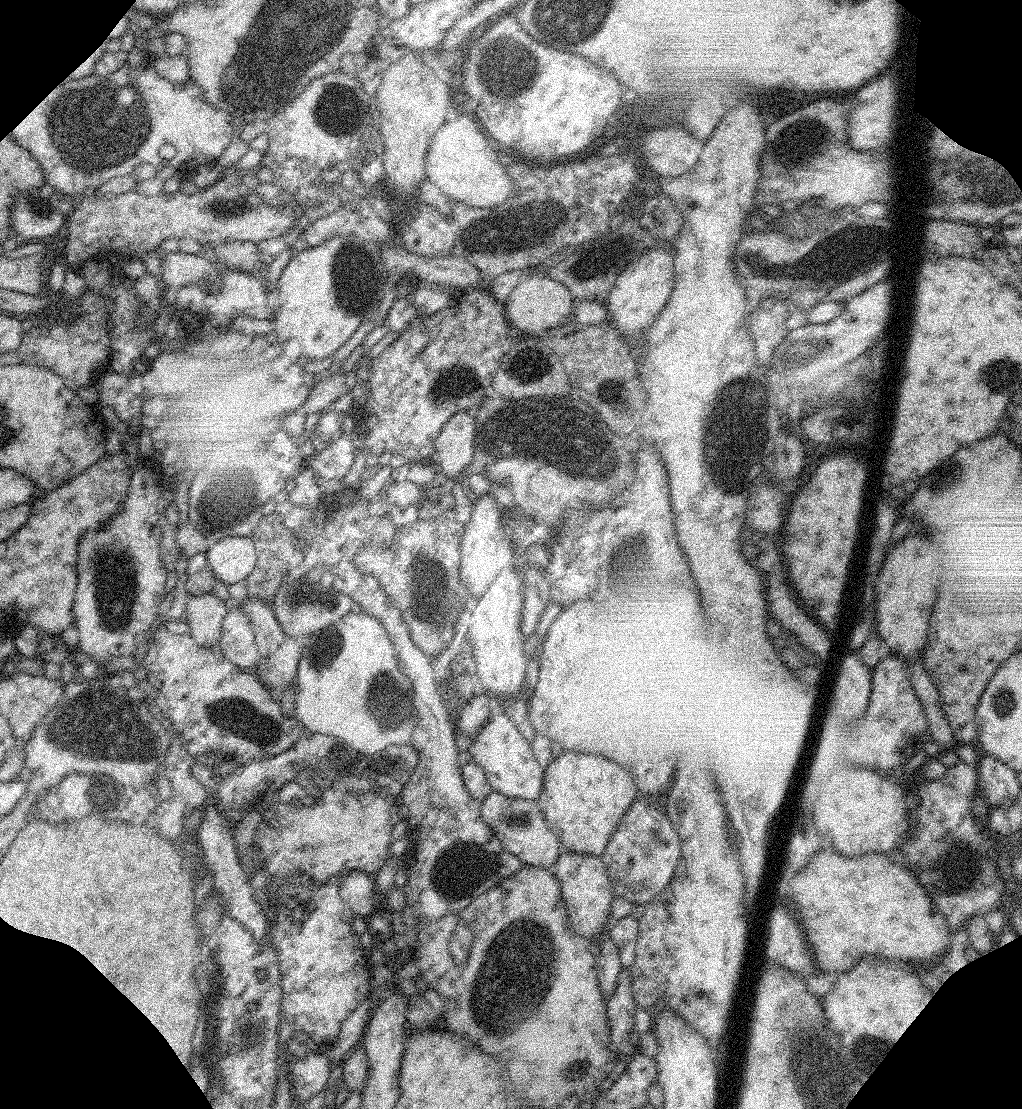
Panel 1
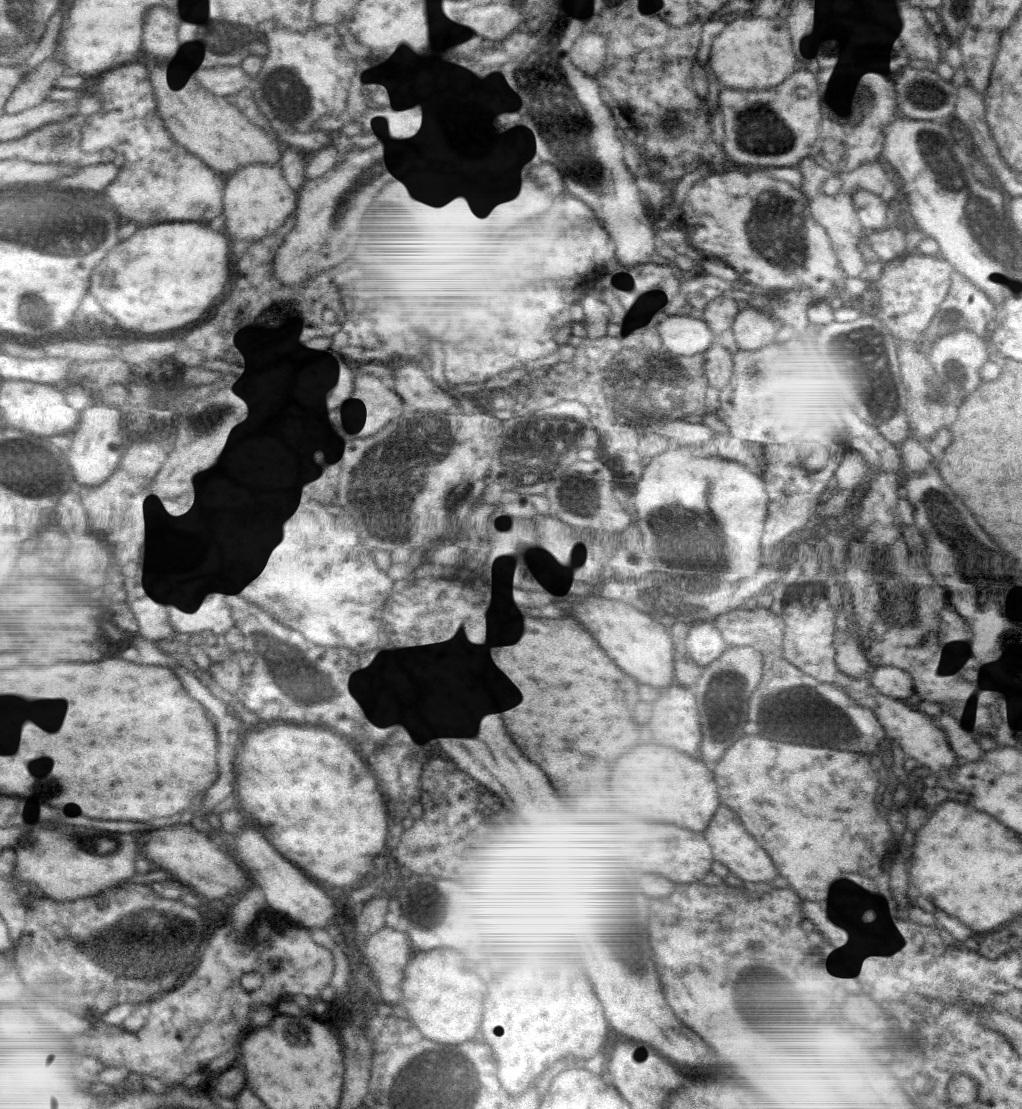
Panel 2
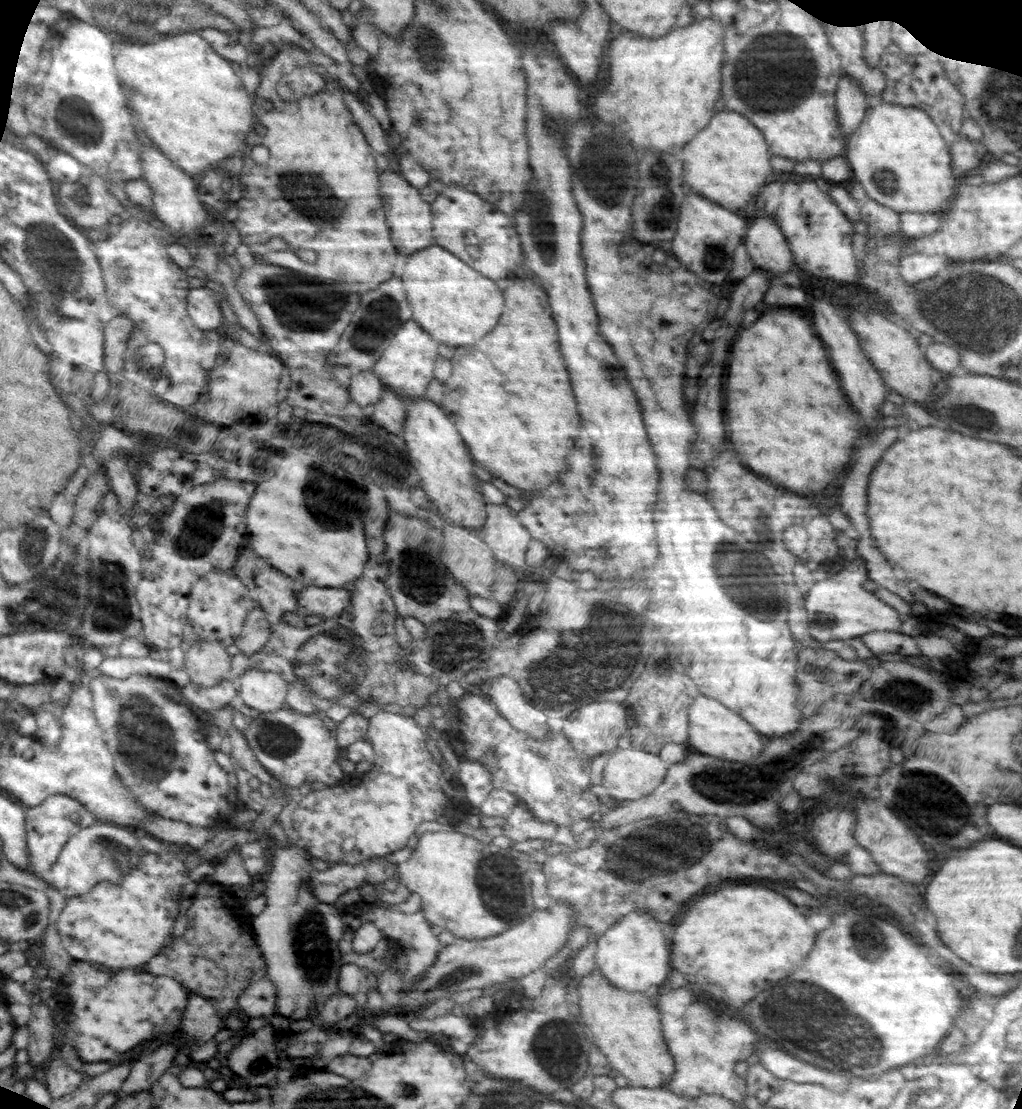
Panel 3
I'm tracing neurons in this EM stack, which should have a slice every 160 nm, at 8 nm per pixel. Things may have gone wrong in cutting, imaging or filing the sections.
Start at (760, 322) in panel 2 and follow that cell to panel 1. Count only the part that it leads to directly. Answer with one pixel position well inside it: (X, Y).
(206, 612)

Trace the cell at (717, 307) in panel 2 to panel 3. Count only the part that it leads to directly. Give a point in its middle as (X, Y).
(214, 698)

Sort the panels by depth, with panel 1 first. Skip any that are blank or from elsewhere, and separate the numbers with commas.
1, 3, 2

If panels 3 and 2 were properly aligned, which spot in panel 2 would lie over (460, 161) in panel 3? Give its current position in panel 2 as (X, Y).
(695, 905)

